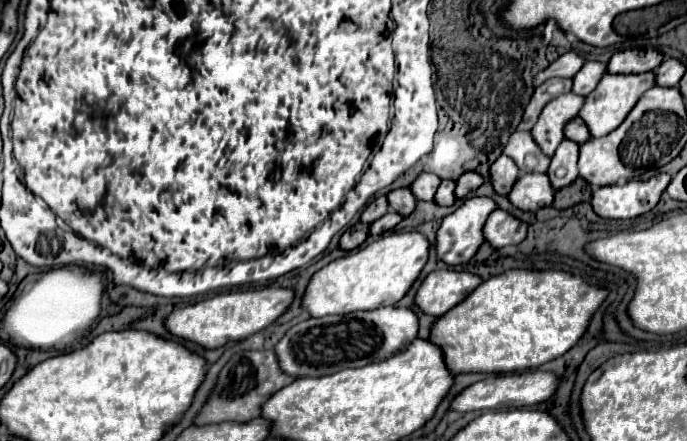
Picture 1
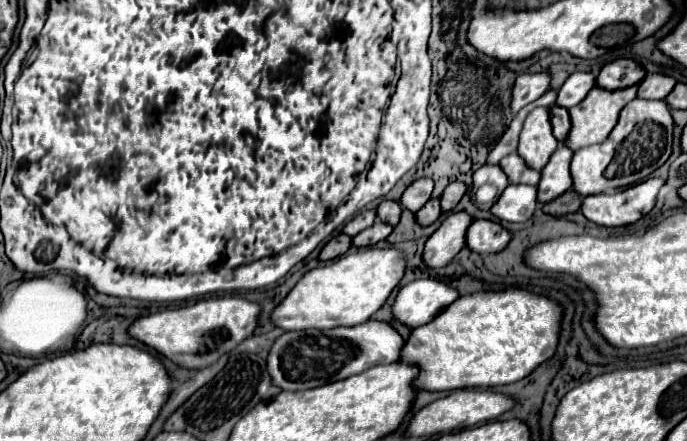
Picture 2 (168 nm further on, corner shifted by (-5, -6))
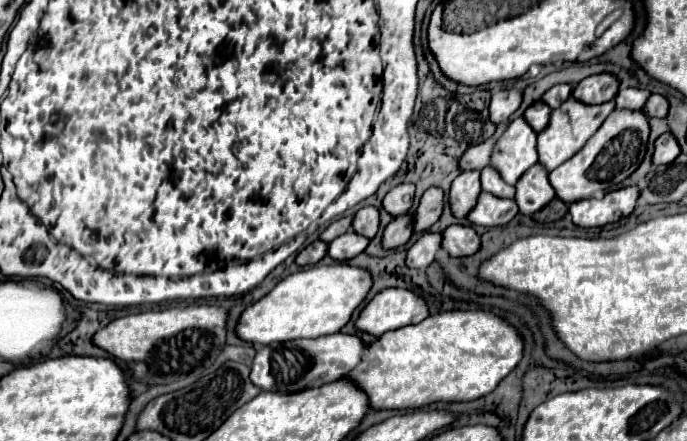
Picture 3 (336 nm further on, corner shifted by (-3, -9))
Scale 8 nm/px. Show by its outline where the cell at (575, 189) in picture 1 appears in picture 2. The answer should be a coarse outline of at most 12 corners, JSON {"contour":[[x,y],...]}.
{"contour":[[570,189],[542,211],[548,215],[576,213],[582,207],[580,195]]}

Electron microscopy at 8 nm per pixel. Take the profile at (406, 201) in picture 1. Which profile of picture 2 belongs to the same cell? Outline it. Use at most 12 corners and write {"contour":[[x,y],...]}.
{"contour":[[382,201],[378,219],[398,225],[402,207],[396,201]]}

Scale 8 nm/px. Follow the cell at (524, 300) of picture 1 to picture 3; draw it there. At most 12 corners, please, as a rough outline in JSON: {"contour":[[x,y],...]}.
{"contour":[[450,310],[390,330],[346,374],[372,410],[470,402],[522,356],[510,324]]}

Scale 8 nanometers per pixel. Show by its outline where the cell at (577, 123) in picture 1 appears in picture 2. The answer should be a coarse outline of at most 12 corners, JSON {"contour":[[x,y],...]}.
{"contour":[[552,107],[554,137],[564,143],[570,115],[564,107]]}

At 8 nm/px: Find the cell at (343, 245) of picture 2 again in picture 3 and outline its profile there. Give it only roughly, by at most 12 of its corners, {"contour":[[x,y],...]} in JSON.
{"contour":[[314,240],[304,246],[298,266],[314,266],[326,256],[326,242]]}

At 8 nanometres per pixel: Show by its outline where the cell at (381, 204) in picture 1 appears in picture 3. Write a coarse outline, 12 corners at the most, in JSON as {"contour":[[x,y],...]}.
{"contour":[[340,218],[320,234],[320,240],[332,242],[350,230],[352,218]]}

